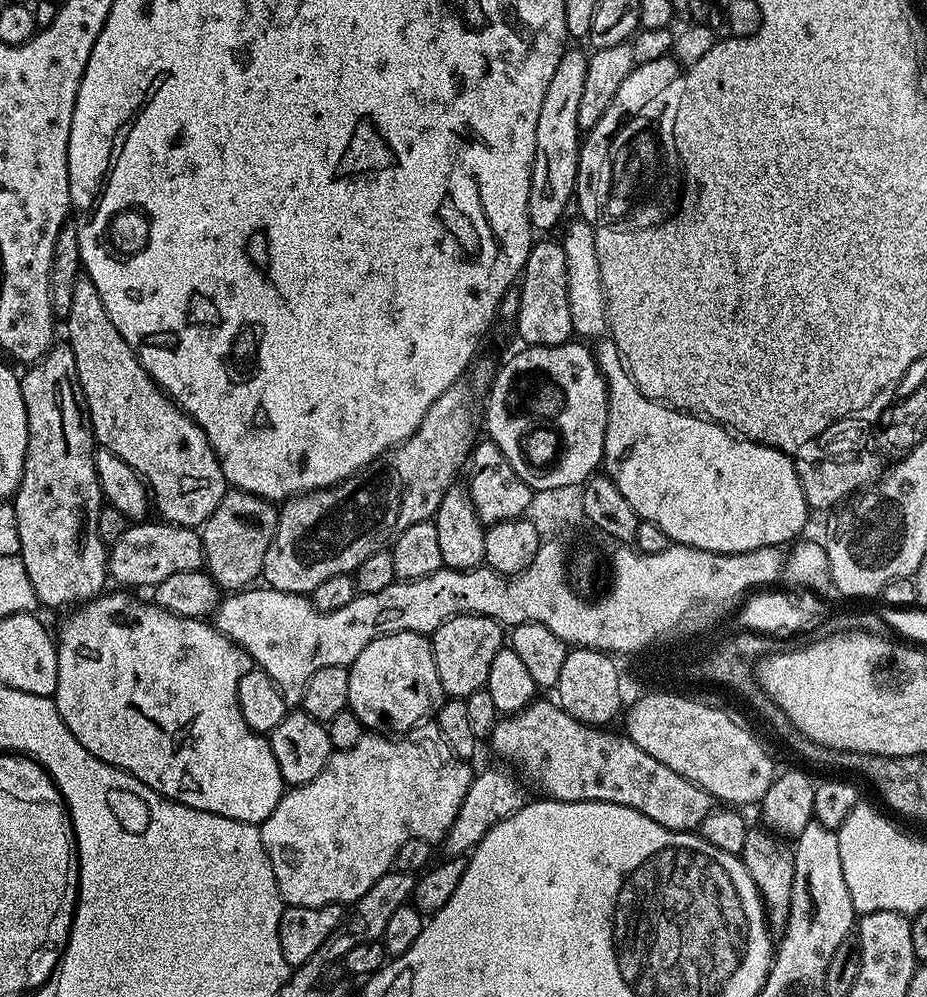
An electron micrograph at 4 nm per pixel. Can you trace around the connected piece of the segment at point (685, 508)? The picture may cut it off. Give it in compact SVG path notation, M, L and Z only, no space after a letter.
M604 338L597 344L596 365L608 386L602 468L641 520L657 524L677 544L711 552L784 546L803 533L810 509L789 453L741 438L711 418L651 400L632 381L615 342Z

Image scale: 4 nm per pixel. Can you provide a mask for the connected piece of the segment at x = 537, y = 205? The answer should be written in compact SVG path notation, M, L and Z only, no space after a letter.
M569 47L565 52L562 54L562 58L558 62L558 70L554 70L554 78L550 78L550 86L546 90L546 98L542 102L542 114L538 114L538 138L536 139L536 160L532 164L532 189L530 190L530 202L528 203L528 217L530 218L530 222L532 223L533 229L540 230L540 228L552 228L555 226L556 223L559 222L560 219L564 216L564 211L567 210L568 204L570 208L570 201L576 195L576 179L578 178L578 162L580 161L580 146L582 143L582 133L580 127L578 126L578 105L582 98L582 89L584 89L584 85L586 83L586 68L588 66L588 56L585 53L580 53L578 49Z

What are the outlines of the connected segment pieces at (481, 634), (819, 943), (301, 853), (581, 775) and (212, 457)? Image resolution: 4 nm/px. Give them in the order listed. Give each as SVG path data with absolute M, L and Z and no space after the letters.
M461 614L442 622L442 626L431 633L430 639L438 678L445 693L452 698L467 698L487 685L490 662L494 662L494 654L505 647L506 632L500 621L491 616Z
M811 822L795 837L794 851L792 909L782 932L785 940L781 944L779 941L774 952L774 963L780 967L780 976L784 976L784 972L796 972L796 968L800 968L800 972L826 971L834 950L853 935L858 920L850 890L846 890L836 832Z
M366 734L354 746L333 751L328 759L328 765L314 778L305 784L298 784L289 787L284 796L274 806L270 818L266 818L264 823L259 825L260 837L266 846L266 854L270 858L270 866L274 866L274 878L278 882L280 898L288 906L326 906L327 904L339 904L341 906L351 905L353 900L362 898L382 874L393 871L396 863L396 851L402 842L407 840L426 840L429 842L443 841L452 828L452 823L458 818L458 812L466 798L467 791L472 785L474 769L471 768L467 759L461 758L443 743L435 744L432 740L395 740L392 736L372 736Z
M533 699L527 707L511 714L504 714L492 727L490 743L504 760L509 760L532 784L541 788L545 797L553 800L597 800L611 804L626 804L629 808L646 814L654 822L675 832L690 832L700 824L714 807L714 796L693 780L675 772L670 766L647 753L620 732L607 732L604 726L593 726L574 717L559 703Z
M87 274L77 275L66 323L66 342L76 359L84 403L92 418L92 432L97 445L109 448L147 480L154 495L155 511L157 508L167 523L199 529L210 518L210 514L218 510L218 502L222 502L222 498L230 491L228 479L224 477L220 465L220 457L212 448L207 433L144 368L136 349L129 346L126 338L118 332L118 326L114 326L110 320L110 314L106 306L102 306L102 298Z

